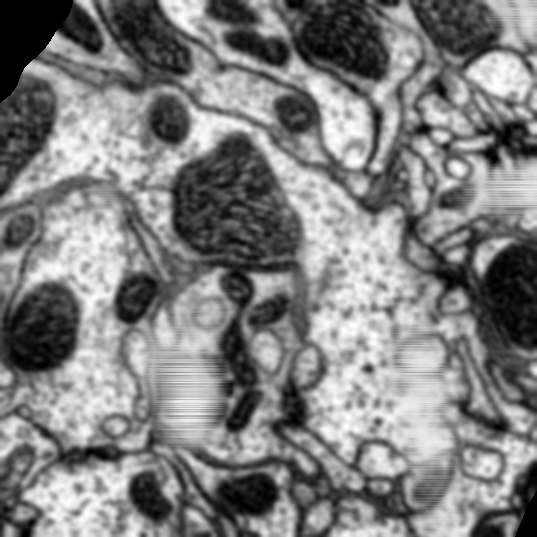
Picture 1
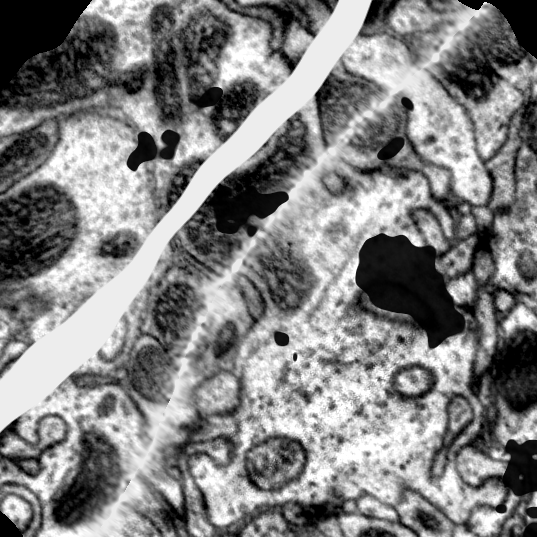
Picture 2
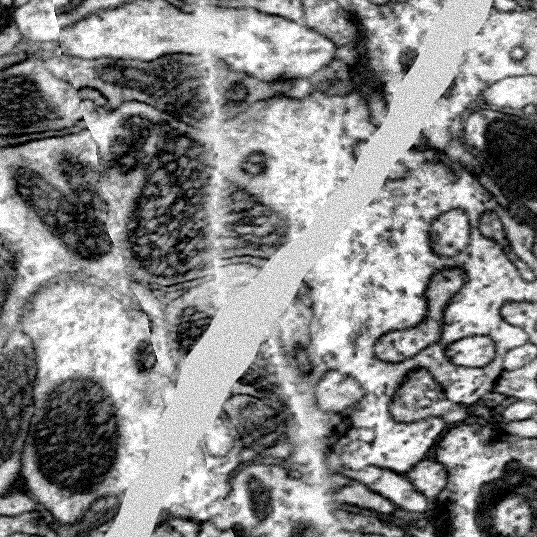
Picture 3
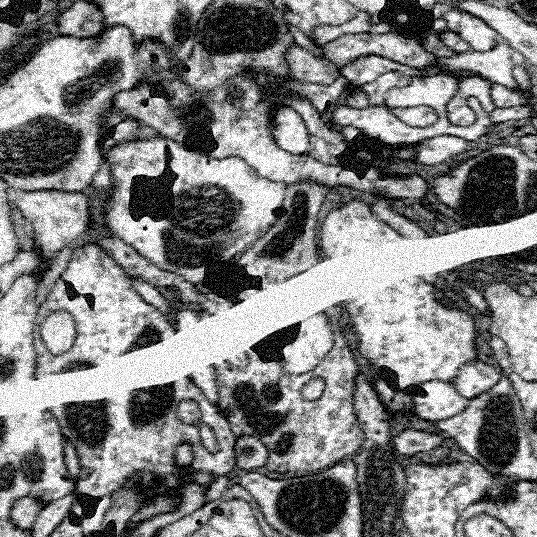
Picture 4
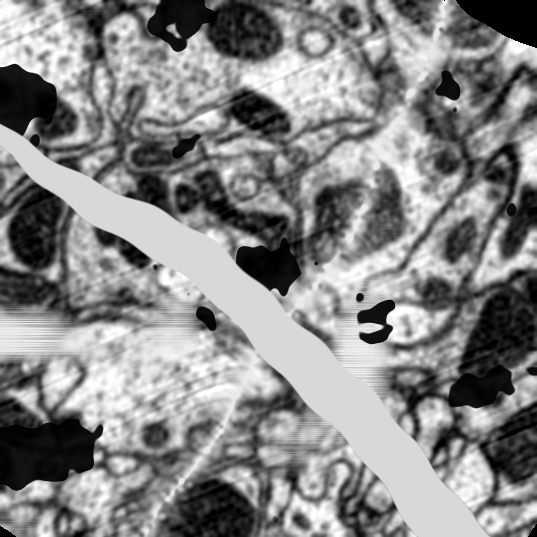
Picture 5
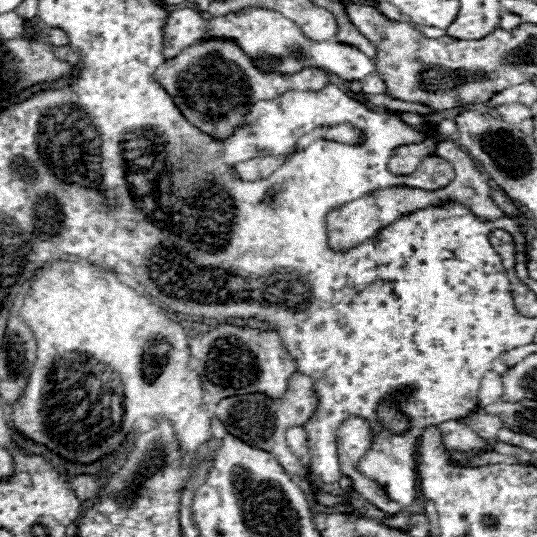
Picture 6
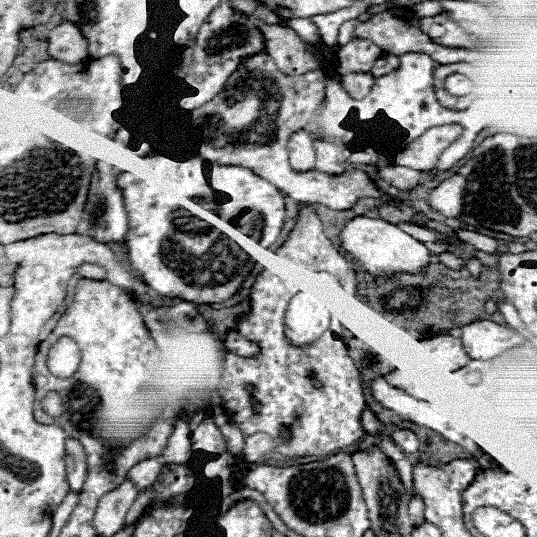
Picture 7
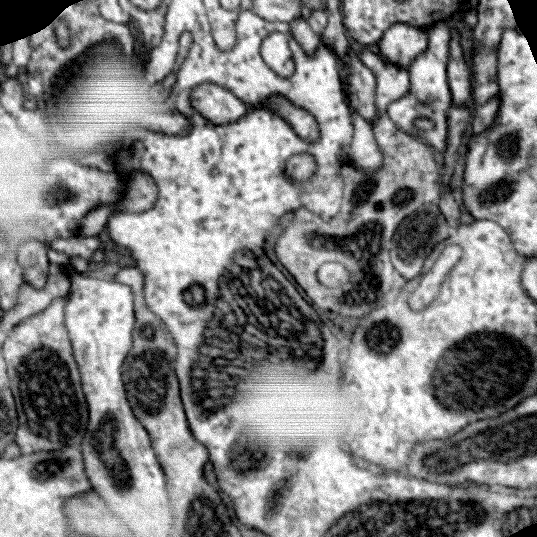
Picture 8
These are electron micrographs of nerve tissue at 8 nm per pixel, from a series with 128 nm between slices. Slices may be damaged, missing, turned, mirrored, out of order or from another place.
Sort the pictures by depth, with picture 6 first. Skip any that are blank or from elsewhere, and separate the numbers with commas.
6, 2, 3, 8, 1, 5, 4, 7

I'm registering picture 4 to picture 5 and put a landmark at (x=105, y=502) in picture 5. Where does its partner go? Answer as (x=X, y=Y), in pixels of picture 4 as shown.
(x=530, y=311)

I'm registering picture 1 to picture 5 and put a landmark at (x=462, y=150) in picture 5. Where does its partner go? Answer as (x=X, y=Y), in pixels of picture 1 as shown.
(x=155, y=103)

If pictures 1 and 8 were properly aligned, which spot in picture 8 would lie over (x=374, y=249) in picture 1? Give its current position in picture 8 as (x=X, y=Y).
(x=176, y=214)

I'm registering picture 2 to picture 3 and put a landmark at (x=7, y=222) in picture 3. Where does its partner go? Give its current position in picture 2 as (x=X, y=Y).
(x=126, y=48)

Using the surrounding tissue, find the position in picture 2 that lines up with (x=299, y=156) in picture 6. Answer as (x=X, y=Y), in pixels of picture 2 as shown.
(x=383, y=213)

